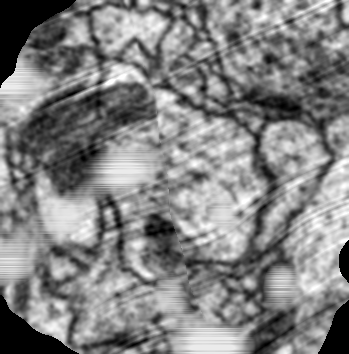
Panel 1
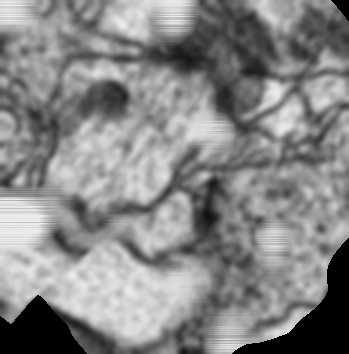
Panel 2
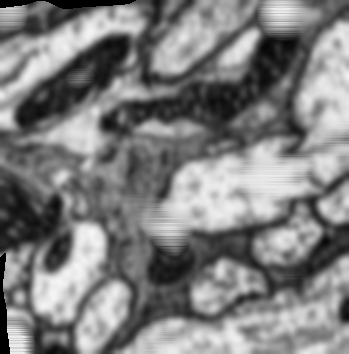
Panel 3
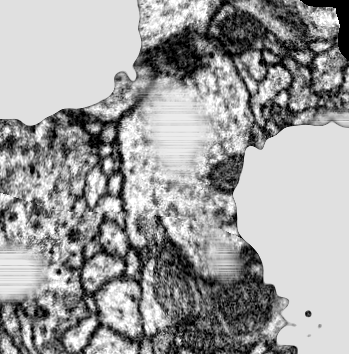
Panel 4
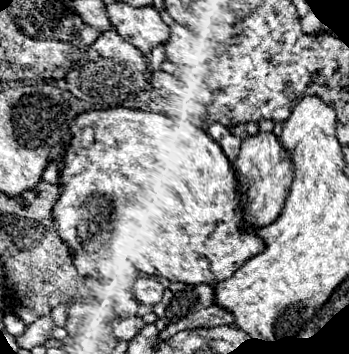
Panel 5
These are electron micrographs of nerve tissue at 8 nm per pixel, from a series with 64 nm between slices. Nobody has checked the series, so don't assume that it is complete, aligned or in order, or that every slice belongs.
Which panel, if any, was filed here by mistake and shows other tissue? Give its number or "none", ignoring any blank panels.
3

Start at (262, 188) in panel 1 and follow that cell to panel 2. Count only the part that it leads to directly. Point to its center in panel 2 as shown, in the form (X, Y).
(123, 135)

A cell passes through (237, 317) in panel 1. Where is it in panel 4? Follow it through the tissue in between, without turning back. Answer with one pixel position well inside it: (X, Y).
(278, 78)

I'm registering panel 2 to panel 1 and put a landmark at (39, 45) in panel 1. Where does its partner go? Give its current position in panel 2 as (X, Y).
(331, 27)

